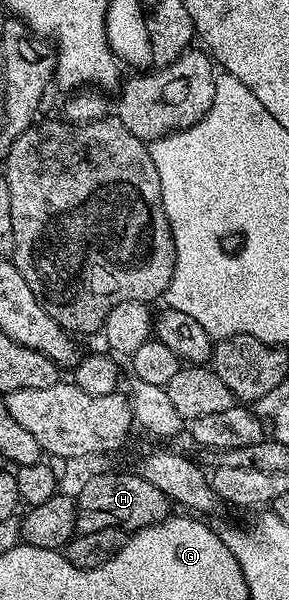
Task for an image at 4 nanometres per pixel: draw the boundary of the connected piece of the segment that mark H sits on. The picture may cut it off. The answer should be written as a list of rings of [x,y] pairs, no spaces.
[[[105,471],[102,475],[93,475],[82,485],[81,492],[76,492],[78,532],[95,533],[99,529],[123,527],[132,533],[139,527],[149,527],[169,518],[170,499],[160,489],[155,489],[151,481],[129,471]]]

